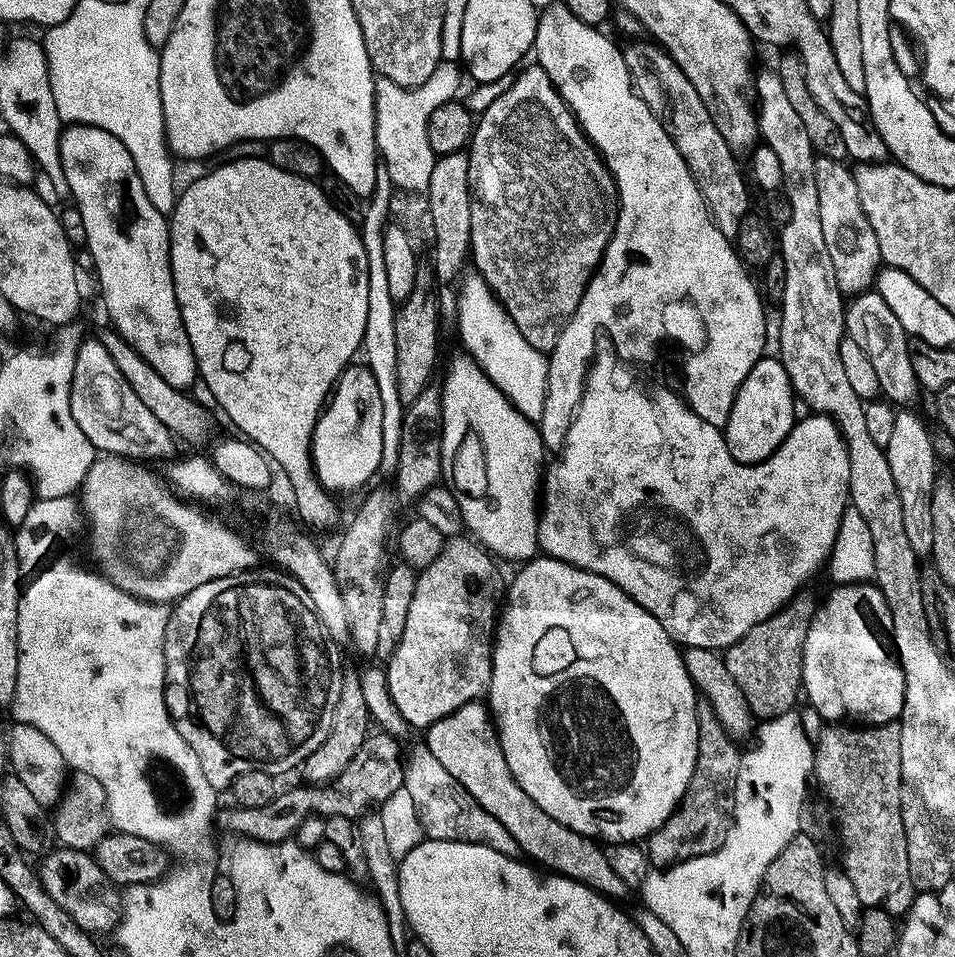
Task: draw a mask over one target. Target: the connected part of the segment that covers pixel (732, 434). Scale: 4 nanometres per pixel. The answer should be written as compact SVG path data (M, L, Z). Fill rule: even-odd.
M765 358L750 370L750 378L738 390L734 410L726 429L726 439L730 454L740 464L761 464L770 459L786 442L798 423L796 416L798 397L792 391L790 374L779 358Z

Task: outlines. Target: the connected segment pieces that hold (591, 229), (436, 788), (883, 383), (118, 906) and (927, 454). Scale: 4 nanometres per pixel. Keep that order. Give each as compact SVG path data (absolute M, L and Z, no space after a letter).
M539 66L528 68L488 109L484 117L479 117L476 132L472 136L470 151L470 190L472 191L472 209L474 210L474 226L472 227L472 254L471 263L476 264L475 271L490 286L490 290L498 297L500 303L508 312L508 317L522 330L522 338L539 352L551 354L556 348L560 333L564 331L569 320L574 318L578 306L588 289L588 283L596 276L600 264L604 260L606 250L614 238L616 218L618 215L618 193L616 181L607 164L604 163L596 147L588 141L576 116L568 109L568 103L560 97L558 89L552 85L546 70Z
M420 746L409 760L407 757L404 787L410 790L410 798L414 798L414 810L418 810L427 839L486 846L490 850L498 850L498 854L513 858L521 855L522 851L518 842L514 842L510 830L506 830L506 826L502 826L494 814L488 814L462 787L458 778L451 776L446 766L442 766L442 762L428 752L427 747Z
M875 290L860 293L847 305L844 326L847 339L858 342L873 363L881 395L893 405L902 408L912 406L922 390L914 374L912 344L906 330L902 330L902 322L898 322L898 317L894 315L894 310L886 306L886 300Z
M66 847L53 850L43 857L44 864L38 868L38 877L45 890L62 910L70 914L82 930L91 934L115 933L124 917L124 896L121 889L98 866L95 855L75 852Z
M904 410L897 415L894 434L890 437L890 446L886 449L890 470L894 473L894 483L898 486L898 499L902 502L902 519L906 522L906 534L910 537L910 547L914 554L921 558L931 557L934 550L934 490L938 483L936 477L936 462L938 455L934 446L934 433L928 429L928 424L920 416L915 416L912 410Z

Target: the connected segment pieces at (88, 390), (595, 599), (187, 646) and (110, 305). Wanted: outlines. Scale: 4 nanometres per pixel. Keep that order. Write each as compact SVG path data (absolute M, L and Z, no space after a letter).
M88 338L81 346L77 354L70 397L74 419L82 433L93 443L97 453L123 456L125 460L133 462L146 462L144 460L168 462L177 455L176 437L154 416L153 411L138 398L137 394L134 394L133 387L119 372L114 359L110 358L110 353L107 352L106 346L102 346L100 340Z
M537 558L523 565L523 567L519 569L519 572L520 577L518 577L513 584L511 581L510 591L506 596L506 607L503 609L502 615L498 621L498 631L496 633L496 642L494 645L492 691L490 693L490 701L492 700L492 704L490 703L490 711L500 734L502 750L506 754L506 762L510 762L510 770L514 774L516 781L522 786L522 790L526 790L526 794L530 794L530 798L534 798L534 802L538 802L538 806L542 806L542 810L546 810L546 814L550 814L550 818L562 822L562 826L570 826L570 830L574 830L583 836L593 837L600 842L635 844L637 842L647 841L648 837L653 836L653 834L675 814L680 803L684 801L684 795L690 786L690 778L694 778L694 766L698 762L698 722L700 721L696 713L698 693L696 690L696 683L690 678L688 668L684 664L684 652L678 647L676 641L670 638L670 634L662 626L662 622L658 622L658 618L654 618L646 609L642 606L638 606L638 602L631 600L631 598L629 598L614 582L610 582L598 574L584 572L580 568L575 568L569 564L563 564L557 560L549 560L547 558Z
M283 571L242 572L239 576L227 576L221 580L211 580L206 586L198 586L187 598L175 605L168 621L166 634L166 666L168 667L168 713L176 723L178 734L198 754L198 762L202 762L202 770L206 770L206 778L210 786L221 794L227 793L232 784L242 774L251 772L269 772L274 777L283 777L283 772L303 769L304 763L330 738L330 730L334 730L334 714L338 710L338 698L342 698L342 686L346 673L340 669L340 652L337 641L328 633L328 627L322 622L318 610L314 606L314 598L297 580Z
M85 124L65 127L60 138L60 150L61 166L72 191L71 199L80 207L80 220L84 223L88 252L100 275L100 292L104 295L104 308L112 319L109 320L111 327L170 386L179 390L191 389L197 383L198 369L174 290L169 217L154 210L150 198L146 198L146 186L142 186L142 178L138 178L130 150L126 150L126 146L122 146L122 142L118 142L118 138L109 132Z

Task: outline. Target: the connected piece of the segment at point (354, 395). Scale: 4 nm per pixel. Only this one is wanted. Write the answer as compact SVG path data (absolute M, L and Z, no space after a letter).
M360 362L340 375L330 403L312 436L312 466L320 487L329 493L356 492L376 476L384 460L384 392L380 380Z

